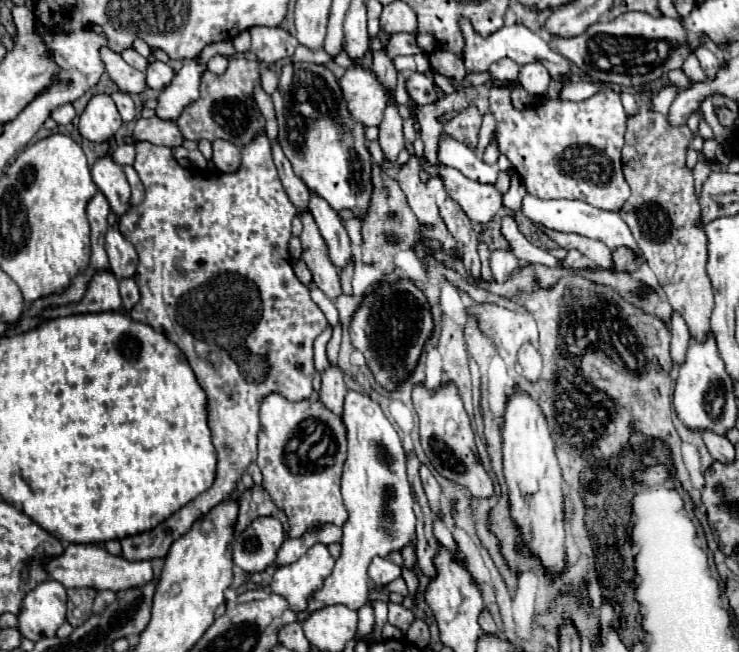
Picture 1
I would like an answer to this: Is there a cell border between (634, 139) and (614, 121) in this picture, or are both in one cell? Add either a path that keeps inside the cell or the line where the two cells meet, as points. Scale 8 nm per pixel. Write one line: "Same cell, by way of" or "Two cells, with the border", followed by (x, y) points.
Two cells, with the border (620, 211), (631, 195), (631, 189), (627, 180), (625, 180), (622, 167), (622, 149), (625, 143), (628, 117)

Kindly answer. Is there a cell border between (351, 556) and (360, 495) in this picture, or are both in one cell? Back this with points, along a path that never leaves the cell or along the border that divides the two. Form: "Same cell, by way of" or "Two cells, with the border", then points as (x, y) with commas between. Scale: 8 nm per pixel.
Same cell, by way of (359, 526)

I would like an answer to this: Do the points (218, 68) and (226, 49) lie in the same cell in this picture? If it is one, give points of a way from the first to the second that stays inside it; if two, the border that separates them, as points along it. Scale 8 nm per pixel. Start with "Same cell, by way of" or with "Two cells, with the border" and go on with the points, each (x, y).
Two cells, with the border (205, 65), (207, 65), (209, 60), (211, 60), (211, 58), (213, 58), (214, 56), (224, 56), (225, 58), (229, 59)

